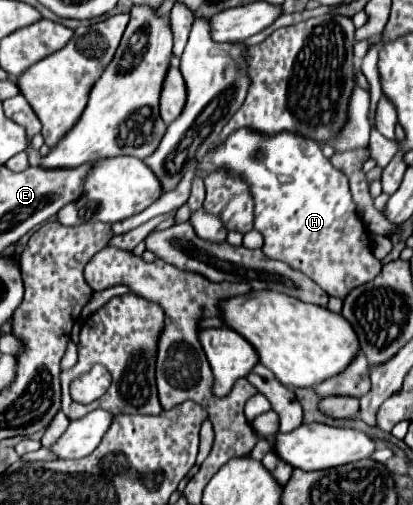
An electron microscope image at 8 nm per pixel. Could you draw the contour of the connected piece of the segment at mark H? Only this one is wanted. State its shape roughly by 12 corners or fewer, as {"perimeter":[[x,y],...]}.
{"perimeter":[[232,131],[124,235],[226,169],[262,251],[340,299],[382,263],[316,141]]}

